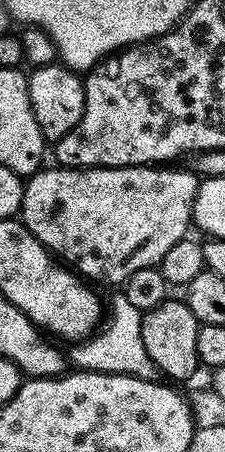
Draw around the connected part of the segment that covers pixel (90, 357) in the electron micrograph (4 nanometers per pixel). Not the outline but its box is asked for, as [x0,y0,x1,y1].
[71,295,158,381]

